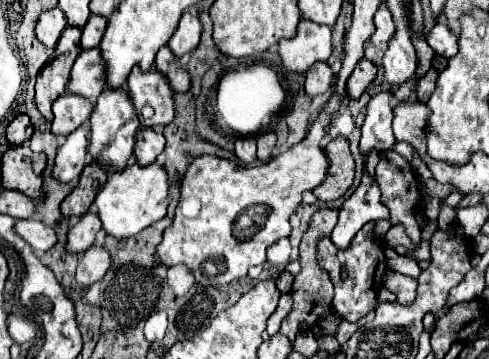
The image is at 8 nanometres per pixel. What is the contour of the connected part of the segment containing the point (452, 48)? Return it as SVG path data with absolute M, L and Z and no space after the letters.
M436 23L432 27L432 31L428 35L428 45L434 49L436 55L442 55L446 59L450 59L458 53L458 39L444 23Z

